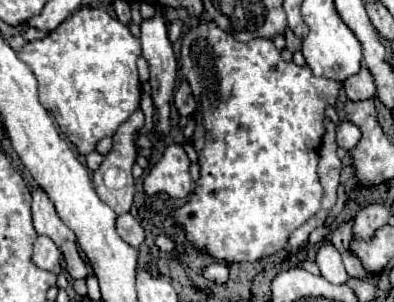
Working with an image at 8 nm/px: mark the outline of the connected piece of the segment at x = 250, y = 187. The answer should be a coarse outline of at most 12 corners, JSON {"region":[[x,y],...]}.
{"region":[[215,22],[183,38],[201,178],[175,212],[225,262],[321,206],[339,84]]}

